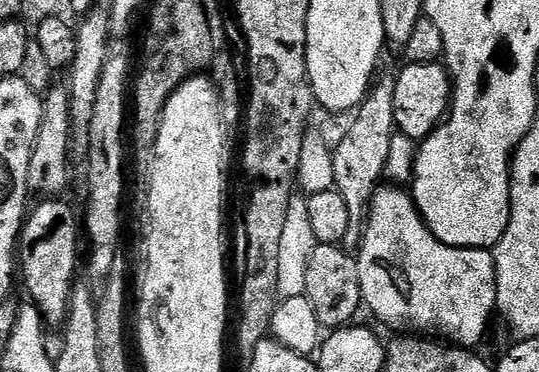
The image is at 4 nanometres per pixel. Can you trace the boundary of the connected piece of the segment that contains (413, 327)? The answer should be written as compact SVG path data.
M397 185L378 186L373 194L372 202L368 206L367 222L365 225L365 238L361 240L359 250L356 252L357 268L359 269L359 285L361 286L361 298L364 306L381 323L386 323L393 333L404 333L409 337L440 337L446 344L466 349L480 348L485 334L489 331L489 318L497 311L497 274L495 273L495 261L493 252L480 247L448 247L440 243L431 233L431 229L423 221L419 213L417 203L408 190Z

